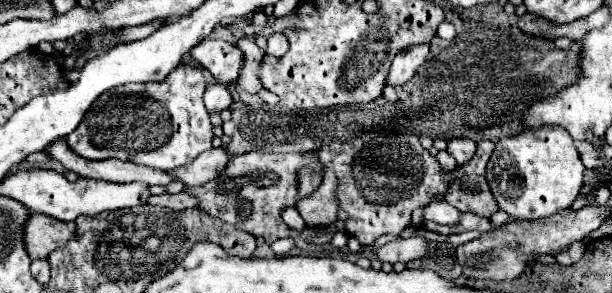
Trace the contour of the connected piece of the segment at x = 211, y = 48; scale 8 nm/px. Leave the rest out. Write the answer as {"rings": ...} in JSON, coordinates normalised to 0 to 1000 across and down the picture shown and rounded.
{"rings":[[[330,137],[310,171],[310,191],[337,232],[353,280],[376,287],[389,266],[395,232],[395,177],[389,157],[366,137]]]}

